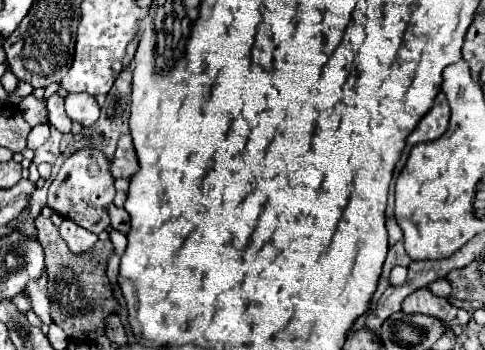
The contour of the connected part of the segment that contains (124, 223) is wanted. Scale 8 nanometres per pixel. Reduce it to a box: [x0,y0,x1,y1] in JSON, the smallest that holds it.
[108,204,130,234]

